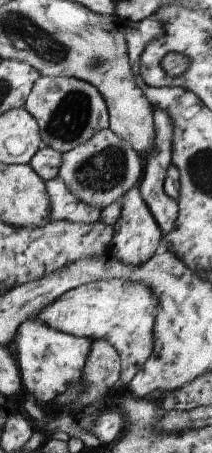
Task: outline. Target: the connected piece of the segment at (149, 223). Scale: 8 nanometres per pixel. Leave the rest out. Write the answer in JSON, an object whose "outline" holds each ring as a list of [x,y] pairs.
{"outline":[[[139,184],[127,190],[118,201],[121,202],[121,216],[112,227],[114,232],[112,239],[113,256],[127,266],[139,266],[139,264],[153,258],[153,254],[162,244],[163,234],[141,197]]]}

